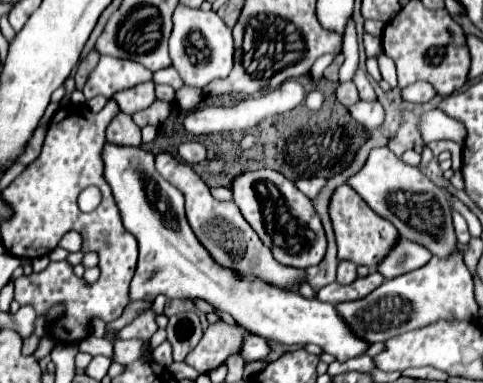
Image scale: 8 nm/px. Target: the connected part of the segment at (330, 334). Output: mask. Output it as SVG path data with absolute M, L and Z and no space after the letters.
M105 145L103 161L105 179L115 195L123 225L139 243L139 263L131 281L131 301L155 299L159 293L165 297L185 299L201 297L213 307L229 313L251 333L281 345L313 343L341 363L355 359L369 349L371 343L365 343L365 339L353 335L349 325L345 325L345 319L331 303L275 289L255 277L241 279L231 269L217 265L197 241L185 219L183 195L155 171L153 153L141 147Z

